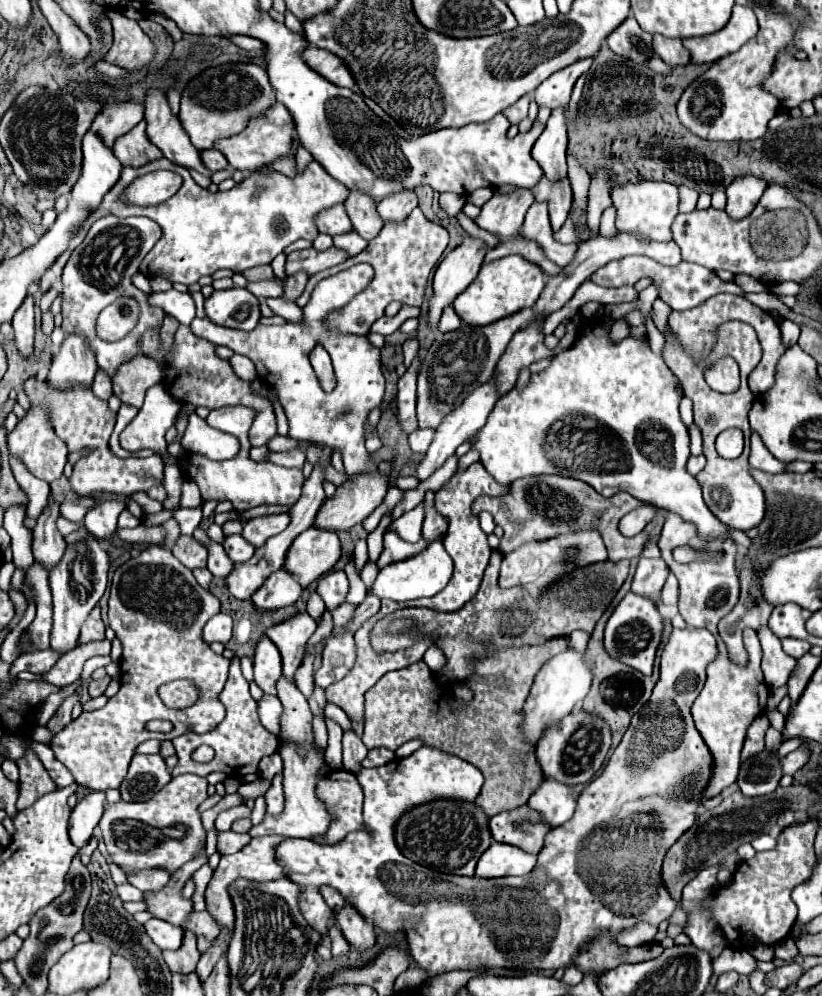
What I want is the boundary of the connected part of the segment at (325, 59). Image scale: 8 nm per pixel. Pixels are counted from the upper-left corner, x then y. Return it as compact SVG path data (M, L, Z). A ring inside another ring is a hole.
M309 45L301 53L301 57L303 57L303 61L313 71L317 71L321 77L325 77L327 81L331 81L333 85L341 85L341 87L353 87L355 85L349 69L347 69L347 65L337 55Z

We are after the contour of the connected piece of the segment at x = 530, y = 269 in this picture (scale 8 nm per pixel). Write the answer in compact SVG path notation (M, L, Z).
M509 255L493 263L483 263L475 281L453 301L453 307L465 323L489 325L517 313L523 307L531 307L539 299L545 287L545 279L547 273L537 263L531 263L521 255Z

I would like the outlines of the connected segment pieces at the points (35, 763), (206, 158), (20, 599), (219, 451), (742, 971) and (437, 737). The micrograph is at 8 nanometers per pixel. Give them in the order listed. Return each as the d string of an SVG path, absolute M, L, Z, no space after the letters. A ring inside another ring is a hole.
M27 753L23 759L19 759L17 767L19 767L19 775L21 775L19 799L16 803L18 811L30 807L37 799L57 789L57 785L51 781L47 769L43 769L43 763L33 753Z
M217 149L201 151L201 159L203 159L203 163L205 163L211 171L219 171L219 169L227 169L227 167L229 167L227 159L225 159L223 153L219 153Z
M10 585L9 596L11 601L13 602L16 613L14 618L9 623L9 627L7 627L7 631L11 631L22 619L24 612L27 608L27 601L25 596L22 593L17 592L14 588Z
M195 413L189 415L181 445L191 453L201 453L211 459L231 459L235 451L239 451L239 441L233 435L209 427L205 419L199 419Z
M727 947L719 959L713 961L713 975L721 975L725 971L737 971L739 975L751 975L755 973L757 961L747 949L731 949Z
M551 637L543 645L523 645L523 647L501 647L485 657L475 661L475 671L463 679L461 683L467 685L473 691L473 699L467 705L461 705L457 699L451 695L451 681L439 679L423 661L413 663L405 669L397 669L391 673L385 673L367 693L364 702L364 731L362 741L367 749L375 747L387 747L395 751L409 739L423 739L425 745L437 747L445 753L453 753L471 765L475 765L483 777L483 789L475 803L489 815L497 815L501 811L515 809L519 805L525 805L531 797L531 793L537 789L537 785L543 779L541 765L535 757L535 747L523 737L523 705L527 699L527 693L531 691L533 679L537 671L543 667L543 663L567 649L569 639L567 637Z

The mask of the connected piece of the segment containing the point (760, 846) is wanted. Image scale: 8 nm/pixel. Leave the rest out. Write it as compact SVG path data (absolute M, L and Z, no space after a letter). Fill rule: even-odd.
M759 835L751 845L755 851L771 851L777 847L777 841L771 835Z

